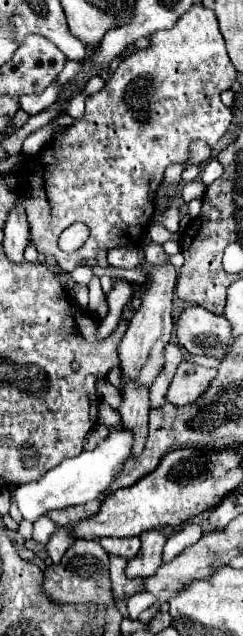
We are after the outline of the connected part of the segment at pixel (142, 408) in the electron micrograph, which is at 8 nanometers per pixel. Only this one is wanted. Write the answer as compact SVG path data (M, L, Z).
M128 379L122 389L122 405L118 413L122 415L122 425L134 431L134 453L138 457L144 449L146 435L148 435L148 413L150 413L150 397L148 387L138 385L136 381Z

